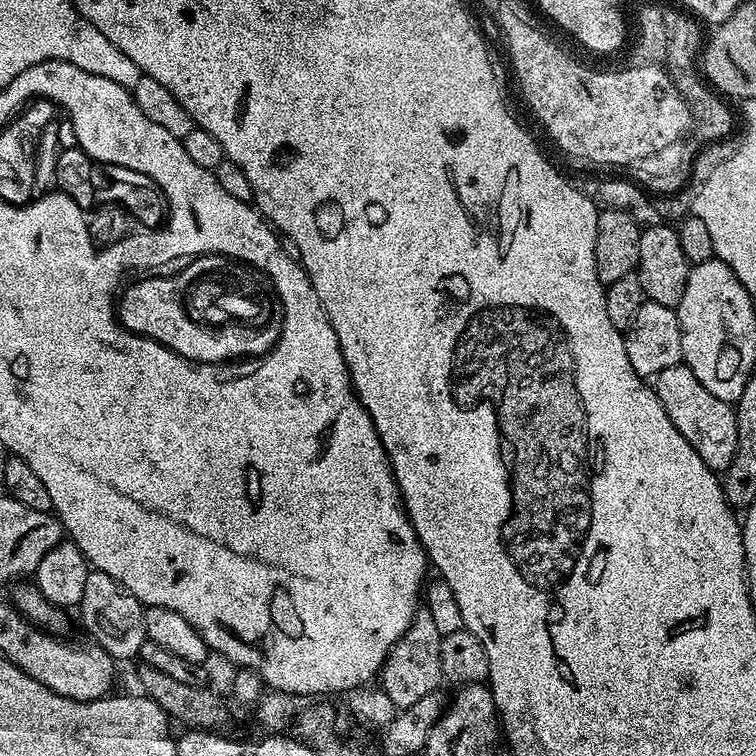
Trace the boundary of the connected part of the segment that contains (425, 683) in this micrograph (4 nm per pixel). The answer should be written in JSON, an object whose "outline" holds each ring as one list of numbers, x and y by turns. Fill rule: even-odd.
{"outline":[[425,606,417,607,414,618,410,626,394,642,394,646,388,649,388,657,384,660,383,666,378,673,379,687,383,688,386,698,390,698,393,709,400,711,414,706,414,702,419,702,421,698,426,698,426,694,437,691,442,684,442,660,440,658,440,642,442,636,434,626,433,615]]}

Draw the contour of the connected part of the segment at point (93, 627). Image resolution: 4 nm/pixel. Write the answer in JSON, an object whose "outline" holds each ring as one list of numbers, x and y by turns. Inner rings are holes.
{"outline":[[89,571,86,586,82,589,82,602,78,606,78,613,80,612,80,620,84,623,85,630,92,635,89,637,95,644,102,646,102,650,106,650,106,654,110,654,113,660,135,661,142,646,149,643,144,609,145,605,114,578,110,578,110,574]]}

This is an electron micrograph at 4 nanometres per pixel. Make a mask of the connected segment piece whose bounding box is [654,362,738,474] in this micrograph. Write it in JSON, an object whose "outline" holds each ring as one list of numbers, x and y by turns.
{"outline":[[681,362,670,366,670,370,662,370,654,378,654,391,662,402,662,410,670,414,670,422,678,426,678,434,698,450,698,458,706,462,710,471,722,474,734,462,734,454,738,450,738,422,736,410,722,398,714,398,698,378,694,378,694,370]]}

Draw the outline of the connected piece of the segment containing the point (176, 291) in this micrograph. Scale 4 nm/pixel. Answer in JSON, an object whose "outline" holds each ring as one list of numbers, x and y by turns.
{"outline":[[215,254,197,255,193,264,185,266,173,276,152,274,149,280,140,280,123,289,118,300,118,319,129,332,148,336,188,360,202,364,220,364,239,356,263,357,276,345,284,321,284,307,272,281,263,272,246,264]]}

